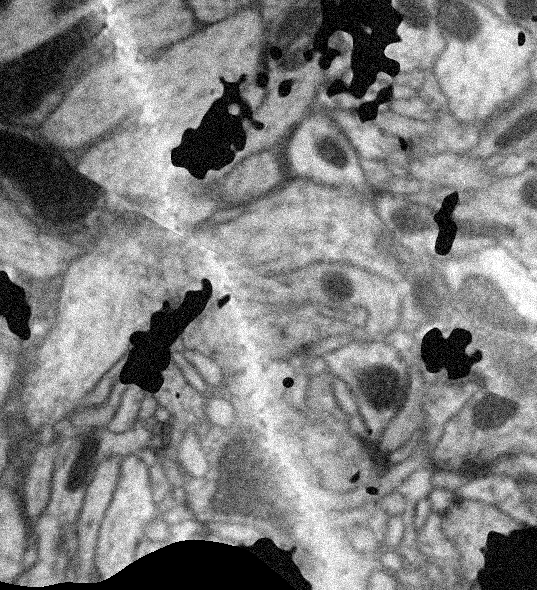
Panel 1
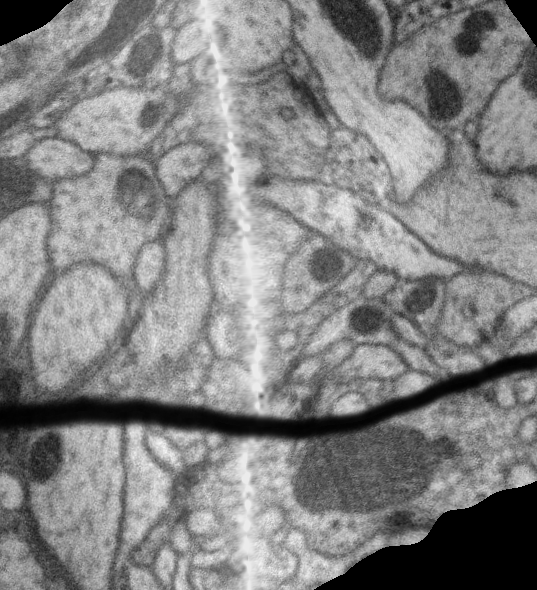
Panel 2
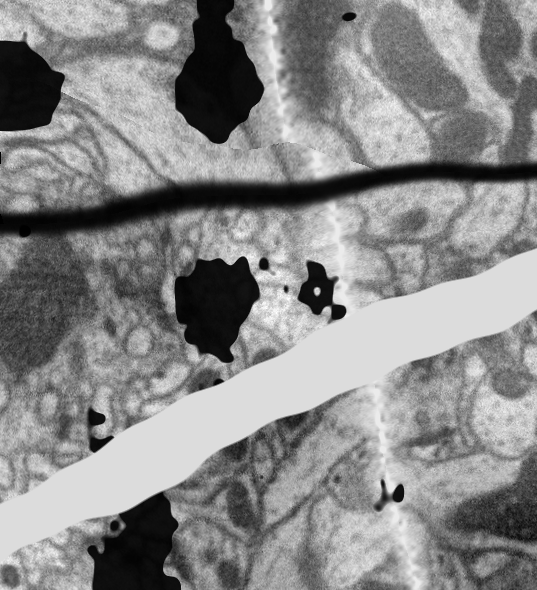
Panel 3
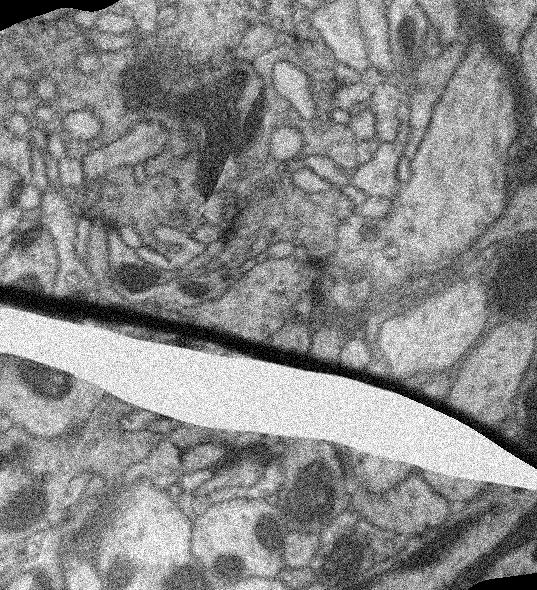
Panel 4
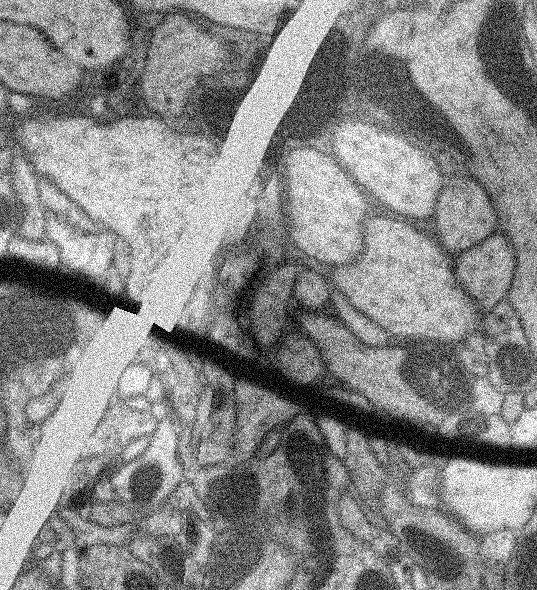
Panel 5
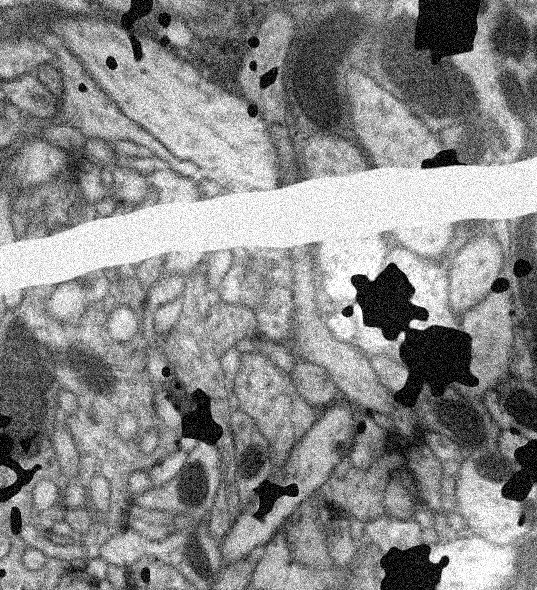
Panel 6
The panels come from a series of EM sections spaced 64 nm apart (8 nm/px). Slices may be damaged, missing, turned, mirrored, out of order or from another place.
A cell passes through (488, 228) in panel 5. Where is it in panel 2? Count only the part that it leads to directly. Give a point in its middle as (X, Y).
(55, 158)

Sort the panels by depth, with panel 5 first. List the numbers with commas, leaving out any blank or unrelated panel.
5, 1, 4, 6, 3, 2

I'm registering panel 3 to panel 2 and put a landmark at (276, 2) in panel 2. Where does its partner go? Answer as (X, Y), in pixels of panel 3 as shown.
(515, 448)

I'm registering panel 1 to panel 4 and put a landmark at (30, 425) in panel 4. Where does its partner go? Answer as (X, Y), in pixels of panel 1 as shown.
(513, 261)

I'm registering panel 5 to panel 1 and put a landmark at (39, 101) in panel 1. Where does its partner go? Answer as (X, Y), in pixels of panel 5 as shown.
(375, 111)

